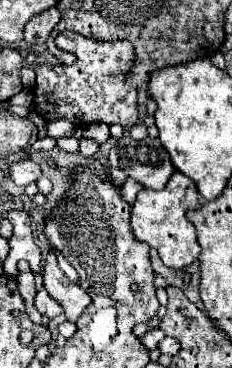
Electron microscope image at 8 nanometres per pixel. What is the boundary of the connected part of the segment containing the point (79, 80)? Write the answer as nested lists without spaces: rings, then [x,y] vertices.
[[[63,31],[55,39],[57,47],[73,53],[77,59],[71,65],[39,65],[33,109],[45,119],[65,119],[75,127],[83,127],[95,121],[107,125],[119,123],[123,127],[133,127],[137,123],[137,87],[125,83],[127,73],[135,65],[135,49],[129,41],[93,41],[79,33]]]

